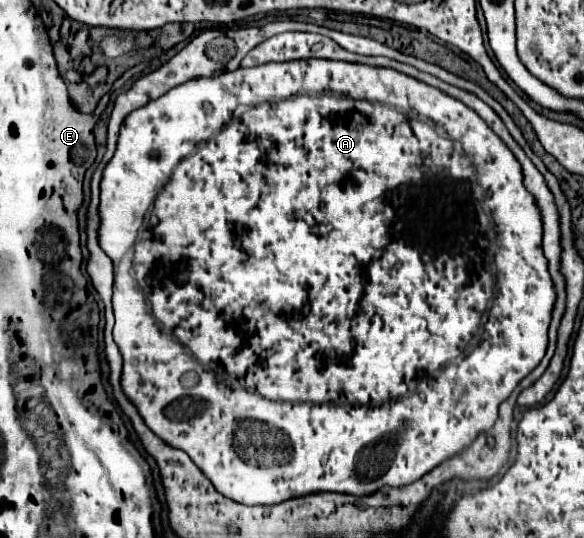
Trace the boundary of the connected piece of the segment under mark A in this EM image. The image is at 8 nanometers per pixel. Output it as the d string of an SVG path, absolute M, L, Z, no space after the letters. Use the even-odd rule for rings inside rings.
M307 58L307 60L293 60L293 62L269 62L269 64L261 64L261 66L253 66L253 68L237 68L237 70L233 70L233 72L223 72L223 74L219 74L219 76L211 76L211 78L191 78L191 80L189 80L189 82L185 82L185 84L183 84L183 86L177 86L177 88L175 88L175 90L169 90L169 92L167 92L167 94L163 94L163 96L161 96L161 98L157 98L157 100L153 100L153 102L149 102L149 104L145 104L145 106L141 106L141 108L137 108L137 110L133 110L133 112L131 112L131 114L129 114L129 116L127 116L127 118L125 118L125 122L123 122L123 126L121 126L121 132L119 132L119 142L117 142L117 150L115 150L115 154L113 154L113 158L111 158L111 160L109 160L109 164L107 164L107 166L105 166L105 170L103 170L103 178L101 178L101 204L99 204L99 230L97 230L97 232L99 232L99 246L101 246L101 248L103 248L103 252L105 252L105 254L107 254L107 256L109 256L109 258L111 258L111 260L112 260L112 261L113 261L113 264L114 264L114 277L115 277L115 269L116 269L116 266L117 266L117 265L118 265L118 264L119 264L119 263L120 263L120 261L121 261L121 260L122 260L122 259L123 259L123 258L124 258L124 256L123 256L123 254L125 254L125 252L127 252L127 248L129 248L129 246L133 246L133 250L135 250L135 256L133 256L133 266L131 266L131 276L133 276L133 280L135 280L135 282L137 282L137 287L136 287L136 286L135 286L135 285L134 285L134 286L132 286L132 283L130 283L130 281L128 281L128 280L122 280L122 288L119 288L119 287L117 287L117 285L116 285L116 283L114 283L114 284L113 284L113 296L112 296L112 305L113 305L113 313L114 313L114 317L115 317L115 326L113 326L113 340L115 340L115 344L117 344L117 348L119 348L119 352L121 352L121 356L123 356L123 372L121 372L121 390L123 390L123 394L125 394L125 396L127 396L127 400L129 400L129 402L131 402L131 404L133 404L133 406L135 406L135 408L137 408L137 412L139 412L139 414L141 414L141 418L143 418L143 420L145 420L145 424L147 424L147 426L149 426L149 428L151 428L151 430L153 430L153 432L155 432L155 434L157 434L157 436L159 436L159 438L161 438L161 440L163 440L163 442L167 442L167 444L169 444L169 446L171 446L171 448L177 448L177 450L183 450L183 452L185 452L185 454L187 454L187 456L189 456L189 458L191 458L191 460L193 460L193 464L195 464L195 466L197 466L197 468L199 468L199 470L201 470L201 472L203 472L203 474L205 474L205 476L207 476L207 478L209 478L209 480L211 480L211 482L213 482L213 486L215 486L215 490L217 490L217 492L219 492L219 494L223 494L223 496L225 496L225 498L229 498L229 500L235 500L235 502L239 502L239 504L251 504L251 506L253 506L253 504L259 504L259 506L273 506L273 504L281 504L281 502L285 502L285 500L291 500L291 498L303 498L303 496L309 496L309 494L315 494L315 492L339 492L339 494L351 494L351 496L371 496L371 494L375 494L375 492L377 492L377 490L381 490L381 488L383 488L383 486L407 486L407 484L413 484L413 482L417 482L417 480L419 480L419 478L423 478L423 476L425 476L425 474L427 474L427 472L429 472L429 470L433 470L433 468L435 468L435 466L439 466L439 464L441 464L441 462L445 462L445 460L449 460L449 458L453 458L453 456L457 456L457 454L461 454L461 452L465 452L465 450L467 450L467 448L469 448L469 446L471 446L471 444L473 444L473 442L475 442L475 438L477 438L477 436L479 436L479 434L485 434L485 432L489 432L489 430L491 430L491 428L493 428L493 424L495 424L495 420L497 420L497 408L499 408L499 404L501 404L501 402L505 402L505 398L509 398L509 394L511 394L511 392L513 392L513 390L515 390L515 386L517 386L517 384L519 384L519 382L521 382L521 380L523 380L523 378L525 378L525 376L527 376L527 374L529 374L529 370L533 370L533 368L537 368L537 364L539 364L539 362L541 362L541 358L543 358L543 356L545 356L545 350L547 350L547 330L549 330L549 322L551 322L551 312L553 312L553 306L555 306L555 300L557 300L557 294L555 294L555 288L553 288L553 280L551 280L551 274L549 274L549 270L547 270L547 258L545 258L545 254L543 254L543 250L541 250L541 242L543 242L543 220L541 220L541 210L539 210L539 206L537 206L537 200L535 200L535 196L533 196L533 194L531 194L531 192L529 192L529 190L527 190L527 188L525 188L525 184L523 184L523 170L521 170L521 164L519 164L519 162L517 162L517 158L515 158L515 156L513 156L513 152L511 152L511 150L509 150L509 148L507 148L507 146L505 146L505 142L501 142L501 138L497 138L497 134L495 134L495 132L493 132L493 130L491 130L491 128L489 128L489 126L487 126L487 122L485 122L485 120L481 120L481 118L479 118L479 116L477 116L477 114L475 114L475 112L473 112L473 110L471 110L471 108L469 108L469 106L465 106L465 104L463 104L463 102L461 102L461 100L457 100L457 98L449 98L449 94L445 94L445 92L441 92L441 90L439 90L439 88L433 88L433 86L429 86L429 84L425 84L425 82L421 82L421 80L417 80L417 78L411 78L411 76L407 76L407 74L403 74L403 72L397 72L397 70L393 70L393 68L381 68L381 66L367 66L367 64L355 64L355 62L333 62L333 60L325 60L325 58ZM261 98L283 98L283 100L273 100L273 102L261 102ZM239 104L249 104L249 106L245 106L245 112L243 112L243 114L239 114L239 116L237 116L237 120L235 120L235 124L227 124L227 122L225 122L225 118L229 118L229 114L231 114L231 118L233 118L233 110L235 110L235 108L237 108L237 106L239 106ZM147 208L149 208L149 214L151 214L151 216L149 216L149 220L147 220L147 224L145 224L145 230L141 230L141 238L139 238L139 240L137 240L137 230L139 230L139 228L141 228L141 224L143 224L143 216L145 216L145 212L147 212ZM479 220L493 220L493 222L495 222L495 224L497 224L497 240L499 240L499 246L501 246L501 248L499 248L499 254L497 254L497 256L495 256L495 258L491 258L491 252L489 252L489 250L481 250L481 248L479 248L479 246L477 246L477 242L475 242L475 224L481 224L481 222L479 222ZM497 302L505 302L505 314L501 314L501 310L497 310ZM161 330L165 330L165 334L169 334L169 336L173 336L173 338L175 338L175 340L179 340L179 342L181 342L181 344L183 344L183 346L185 346L185 348L187 348L187 350L189 350L189 352L191 352L191 354L193 354L193 356L195 356L195 358L197 358L197 360L199 360L199 362L193 362L193 358L189 358L189 354L185 354L185 350L181 350L181 346L177 346L177 342L173 342L173 338L169 338L169 336L165 336L165 334L163 334L163 332L161 332ZM477 338L479 338L479 342L477 342L477 344L475 344L475 348L473 348L473 350L471 350L471 352L469 352L469 354L467 354L467 356L463 356L463 362L449 362L449 360L457 360L457 358L459 358L459 356L461 356L461 354L465 354L465 350L467 350L467 348L469 348L469 346L471 346L471 344L473 344L473 342L475 342L475 340L477 340ZM187 372L195 372L195 374L197 374L197 376L199 376L199 382L197 382L197 384L193 384L193 386L187 386L187 384L183 384L183 374L187 374ZM247 392L257 392L257 394L259 394L259 396L261 396L261 398L267 398L267 400L271 400L271 402L289 402L289 404L311 404L311 408L313 408L313 406L315 406L315 408L313 408L313 412L311 412L311 410L309 410L309 414L283 414L283 416L281 416L281 414L251 414L251 410L243 410L243 412L241 412L241 410L239 410L239 412L233 412L233 406L235 406L235 402L233 402L233 398L245 398L245 396L249 396L249 394L247 394Z

